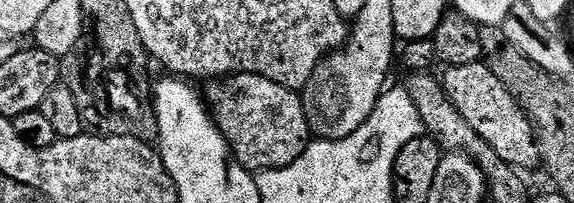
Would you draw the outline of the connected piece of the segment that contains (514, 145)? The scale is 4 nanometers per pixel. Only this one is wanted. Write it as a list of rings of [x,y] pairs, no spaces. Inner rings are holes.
[[[483,61],[461,66],[449,66],[442,74],[442,85],[450,104],[458,108],[466,124],[502,156],[511,166],[537,165],[540,162],[540,148],[536,141],[532,121],[520,109],[516,97],[490,72],[490,68]]]

